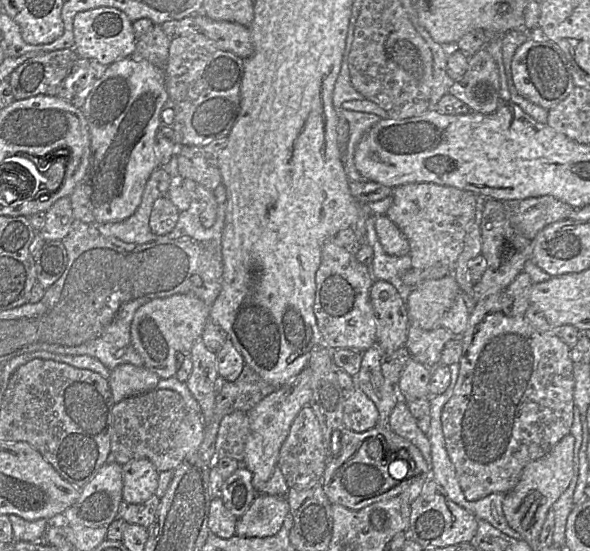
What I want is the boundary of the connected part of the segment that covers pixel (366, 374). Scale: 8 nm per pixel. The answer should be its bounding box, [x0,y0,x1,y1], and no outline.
[354,342,400,425]

